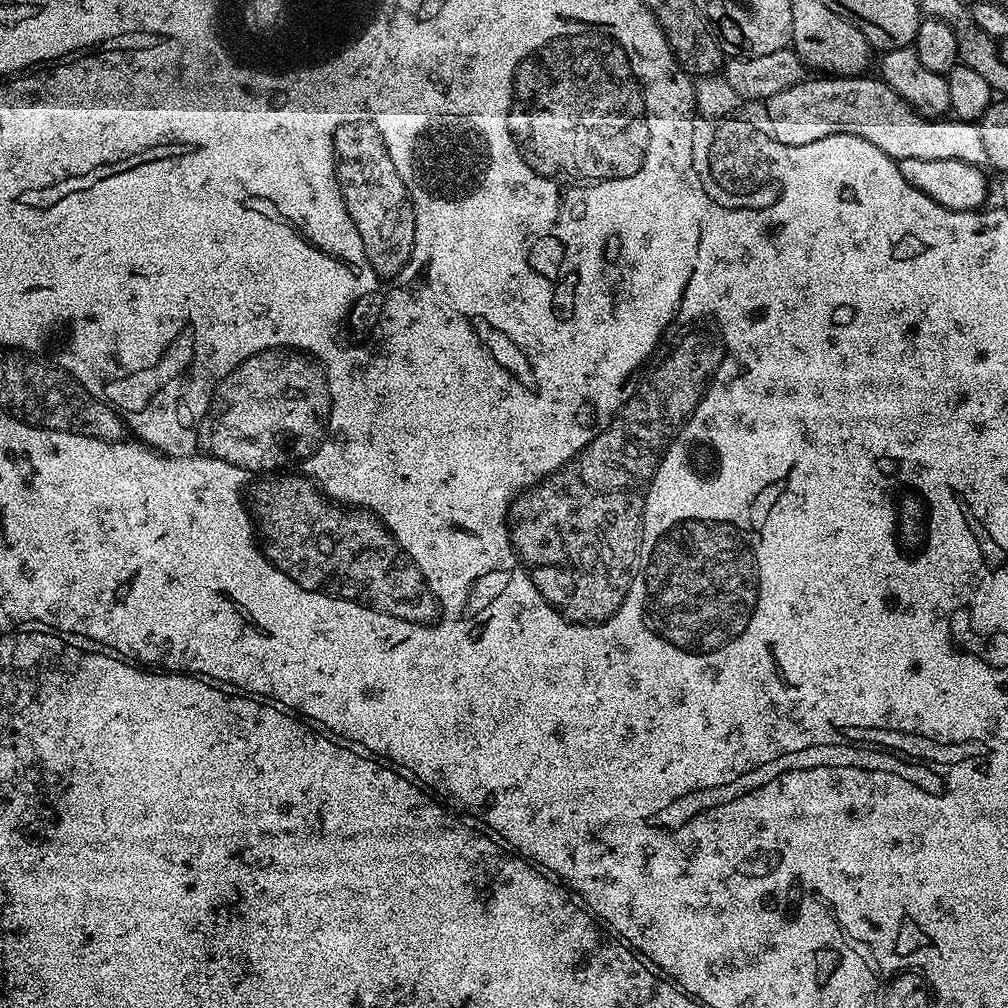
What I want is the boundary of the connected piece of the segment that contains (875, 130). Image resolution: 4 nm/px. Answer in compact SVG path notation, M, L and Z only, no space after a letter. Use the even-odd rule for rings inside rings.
M872 74L863 76L833 76L827 78L805 78L786 90L778 90L766 102L768 108L767 127L778 142L786 142L786 146L806 146L816 144L818 138L826 138L834 134L850 134L862 138L865 144L878 146L891 160L899 162L906 158L918 159L957 159L958 162L969 163L970 166L983 169L988 164L986 146L982 142L982 130L979 123L955 118L929 118L921 112L915 112L906 101L888 85L885 80Z

